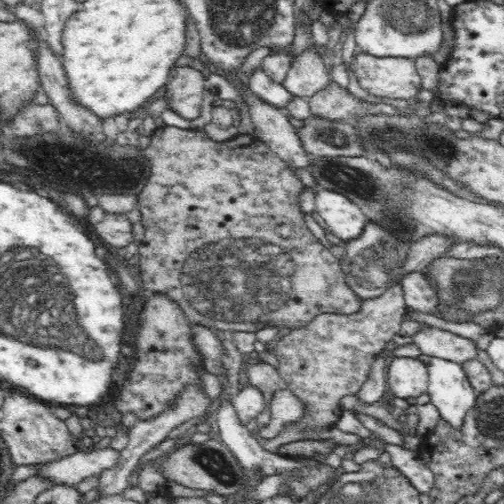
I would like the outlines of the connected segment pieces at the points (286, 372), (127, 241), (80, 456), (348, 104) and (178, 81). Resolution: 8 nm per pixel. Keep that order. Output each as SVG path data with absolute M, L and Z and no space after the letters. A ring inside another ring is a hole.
M390 283L389 290L383 296L374 299L363 300L358 313L352 315L340 315L323 313L316 316L308 324L296 328L291 334L284 336L280 341L273 342L270 346L275 349L279 360L278 372L286 382L286 387L302 401L303 408L307 410L306 417L302 421L289 423L304 434L310 430L324 430L338 424L342 416L342 400L346 396L357 395L359 390L370 376L372 363L376 357L385 353L387 349L401 339L400 328L403 316L408 312L402 288L396 283Z
M105 212L103 220L95 224L96 234L108 246L127 247L135 241L132 224L126 213Z
M110 447L91 453L77 451L72 456L48 462L43 473L36 476L74 486L87 476L98 475L100 471L114 467L118 459L119 452Z
M330 79L321 91L313 94L309 99L310 112L330 120L352 122L358 115L378 114L378 112L392 112L392 105L370 102L356 97L349 89Z
M180 66L173 70L165 84L169 106L189 121L200 116L204 98L205 78L194 67Z

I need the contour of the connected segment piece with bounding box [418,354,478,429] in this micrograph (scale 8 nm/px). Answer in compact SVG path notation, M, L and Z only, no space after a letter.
M424 354L418 359L428 367L431 403L439 410L442 419L453 429L459 429L478 398L462 365Z

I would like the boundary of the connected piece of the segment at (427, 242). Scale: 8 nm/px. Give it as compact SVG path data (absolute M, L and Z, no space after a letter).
M426 235L424 238L410 243L412 248L408 259L397 268L402 274L406 274L406 272L424 273L432 261L442 255L448 255L457 244L454 239L448 238L448 235Z

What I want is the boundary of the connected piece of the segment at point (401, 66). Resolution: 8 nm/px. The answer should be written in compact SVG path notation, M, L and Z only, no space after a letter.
M358 54L352 63L360 88L377 97L413 102L422 90L422 77L412 59Z

